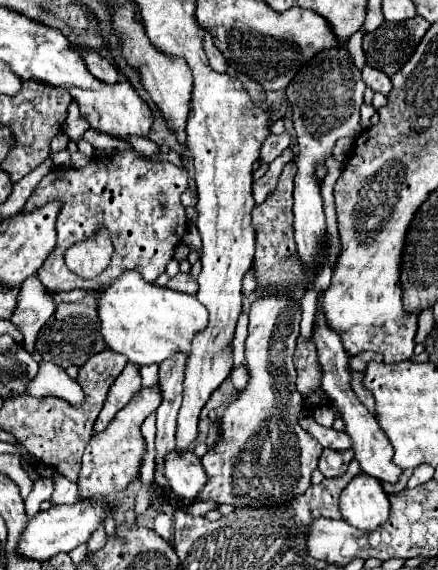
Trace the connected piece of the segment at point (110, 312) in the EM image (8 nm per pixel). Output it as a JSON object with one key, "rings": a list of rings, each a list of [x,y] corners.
{"rings":[[[123,272],[117,280],[101,286],[97,314],[107,346],[139,366],[159,364],[179,350],[189,354],[195,332],[201,332],[209,318],[207,308],[195,296],[145,282],[139,272]]]}

